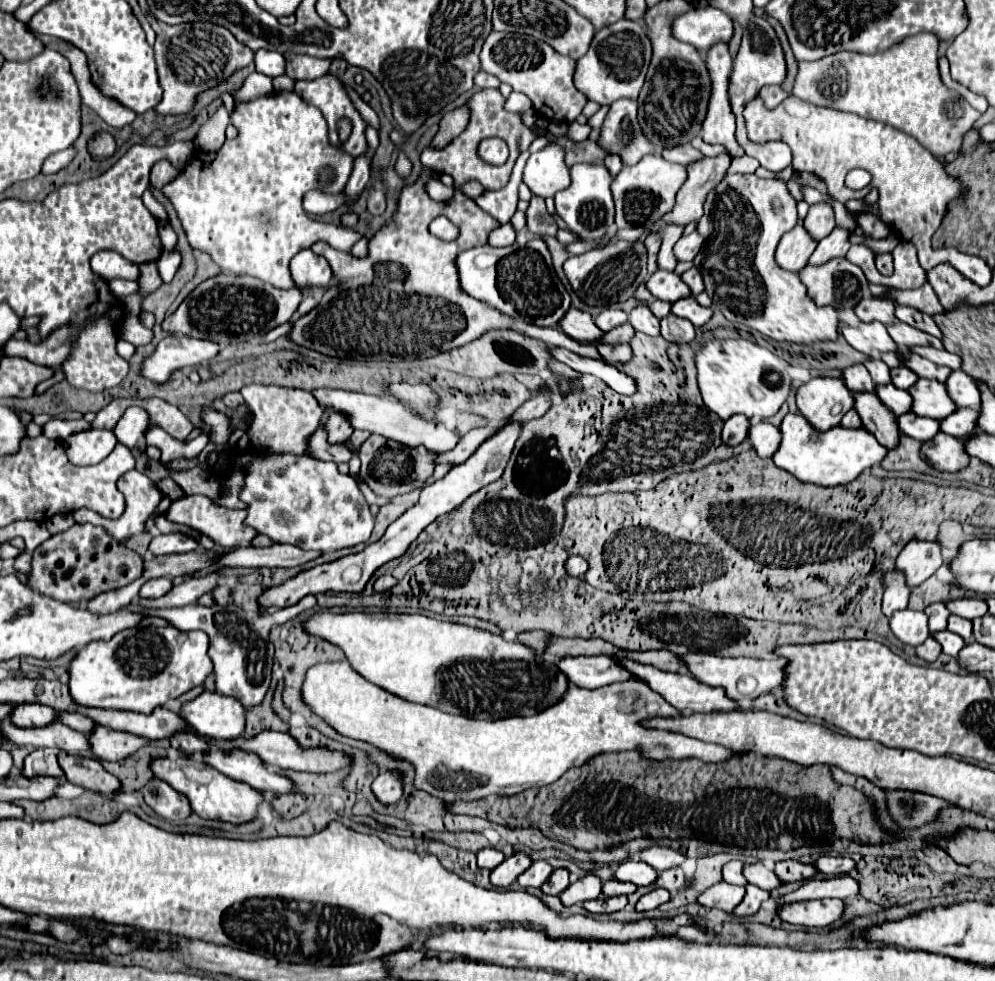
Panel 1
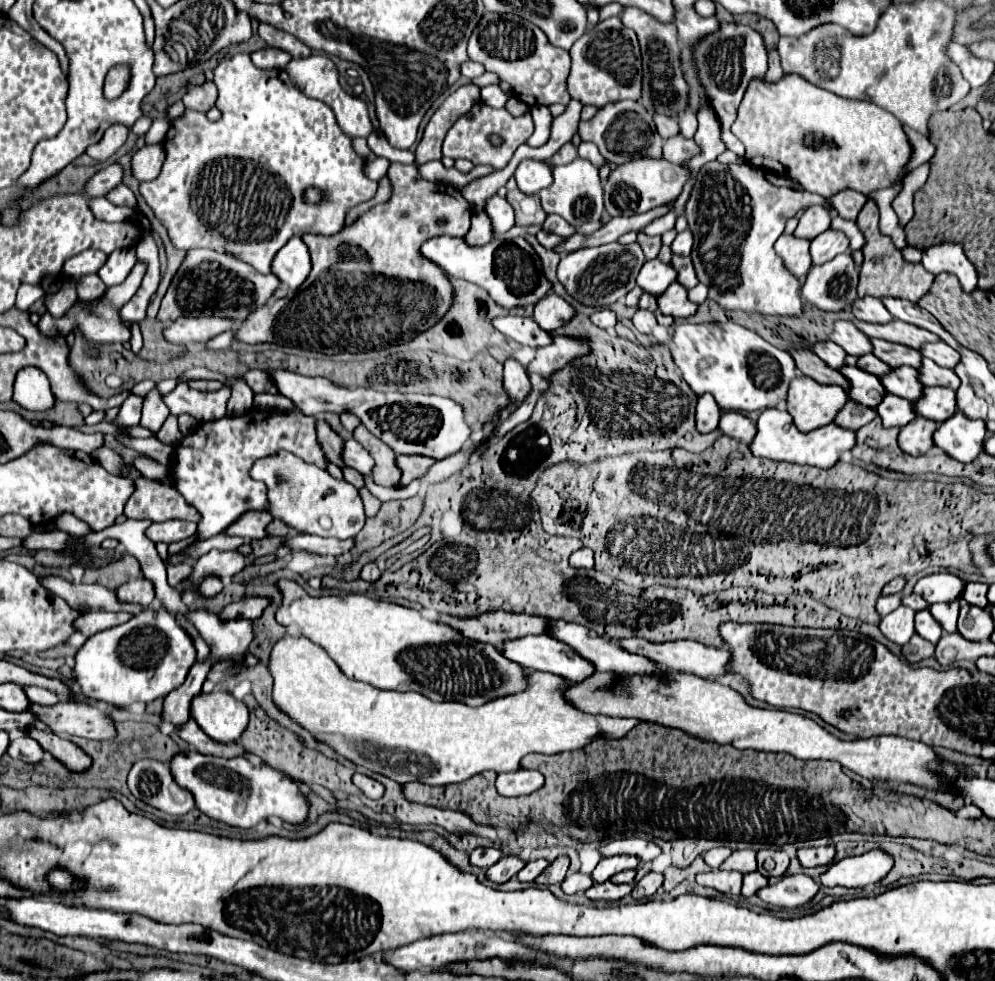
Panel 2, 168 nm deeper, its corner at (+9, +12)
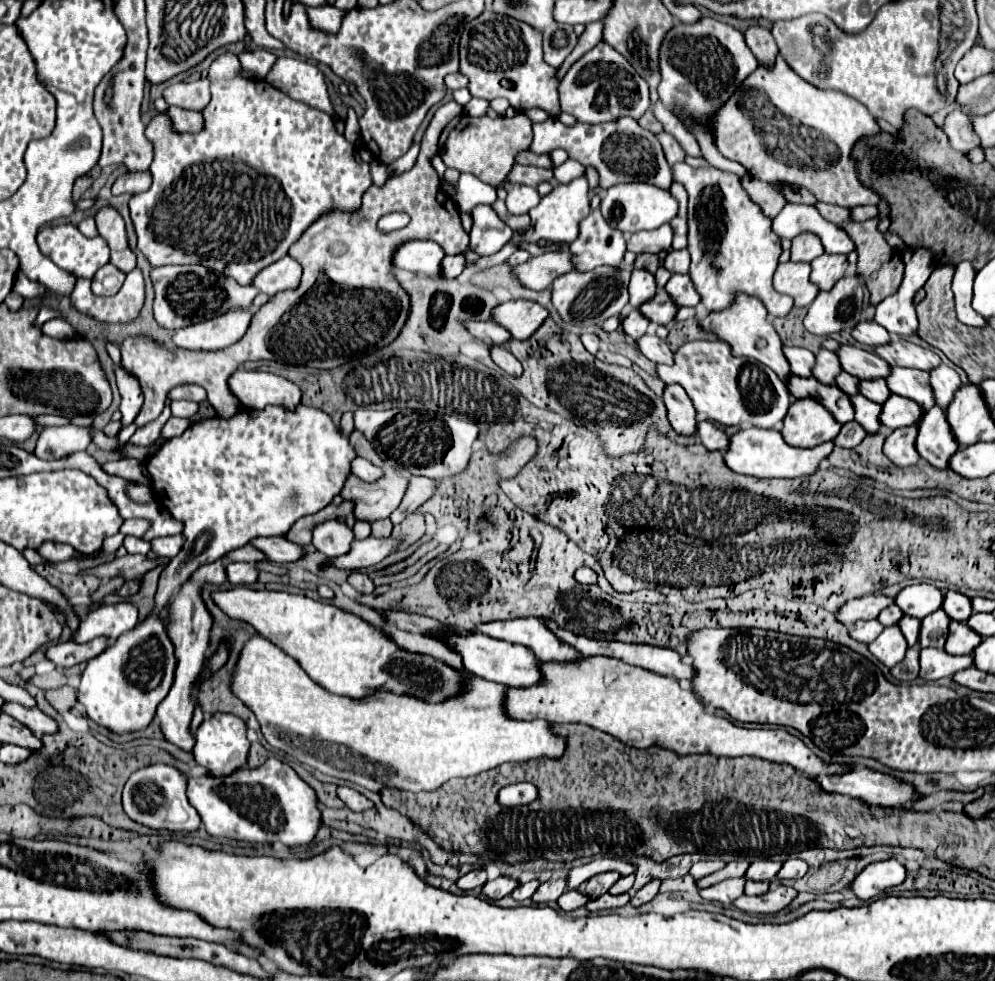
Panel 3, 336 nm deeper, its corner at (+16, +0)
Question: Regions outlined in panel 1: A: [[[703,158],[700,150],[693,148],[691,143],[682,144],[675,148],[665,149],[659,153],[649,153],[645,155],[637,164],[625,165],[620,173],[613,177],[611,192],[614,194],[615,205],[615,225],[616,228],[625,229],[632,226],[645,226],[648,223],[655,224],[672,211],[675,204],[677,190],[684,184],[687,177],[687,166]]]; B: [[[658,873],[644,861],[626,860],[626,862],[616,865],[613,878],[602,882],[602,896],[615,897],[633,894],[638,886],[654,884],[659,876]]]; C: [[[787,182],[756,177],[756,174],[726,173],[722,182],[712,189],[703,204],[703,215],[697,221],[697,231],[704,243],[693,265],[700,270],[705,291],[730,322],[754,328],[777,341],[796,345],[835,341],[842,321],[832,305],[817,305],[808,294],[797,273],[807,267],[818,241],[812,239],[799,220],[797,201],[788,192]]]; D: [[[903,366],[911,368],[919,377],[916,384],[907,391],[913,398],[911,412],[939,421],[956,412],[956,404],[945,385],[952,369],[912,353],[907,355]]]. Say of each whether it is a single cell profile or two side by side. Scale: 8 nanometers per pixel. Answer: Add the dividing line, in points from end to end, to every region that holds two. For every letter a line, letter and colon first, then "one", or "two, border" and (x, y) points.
A: two, border (659, 154), (669, 161), (678, 162), (686, 166)
B: two, border (613, 877), (621, 881), (631, 881), (636, 887)
C: two, border (799, 220), (779, 238), (774, 250), (774, 260), (781, 267), (796, 273)
D: two, border (919, 378), (932, 378), (944, 383)

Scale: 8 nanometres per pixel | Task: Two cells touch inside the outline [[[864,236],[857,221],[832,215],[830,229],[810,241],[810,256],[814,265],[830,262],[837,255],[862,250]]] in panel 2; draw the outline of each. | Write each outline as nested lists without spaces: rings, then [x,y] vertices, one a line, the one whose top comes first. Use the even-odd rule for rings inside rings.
[[[832,215],[830,229],[841,231],[843,232],[843,235],[847,236],[850,243],[850,252],[863,249],[864,236],[861,233],[860,228],[858,228],[857,221],[842,218],[838,215]]]
[[[827,229],[824,234],[810,241],[810,256],[814,265],[826,264],[837,255],[848,252],[850,252],[850,243],[841,231]]]

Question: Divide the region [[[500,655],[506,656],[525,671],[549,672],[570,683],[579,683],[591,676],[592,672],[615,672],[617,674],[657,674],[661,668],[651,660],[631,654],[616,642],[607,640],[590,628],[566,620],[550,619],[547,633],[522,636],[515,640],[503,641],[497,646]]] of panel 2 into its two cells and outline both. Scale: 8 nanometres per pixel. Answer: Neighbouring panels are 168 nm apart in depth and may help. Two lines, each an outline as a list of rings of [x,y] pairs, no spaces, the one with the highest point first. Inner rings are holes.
[[[550,619],[547,624],[547,633],[552,638],[556,638],[559,641],[563,641],[563,644],[567,644],[571,647],[572,651],[582,659],[587,660],[587,663],[592,664],[595,667],[595,671],[599,672],[615,672],[617,674],[657,674],[661,672],[661,668],[656,666],[651,660],[631,654],[621,648],[616,642],[607,640],[590,628],[581,626],[581,624],[574,624],[573,622],[567,622],[566,620]]]
[[[546,633],[503,641],[503,644],[497,646],[497,650],[499,650],[500,655],[506,656],[507,660],[511,660],[512,663],[524,668],[525,671],[549,672],[560,679],[568,680],[570,683],[583,682],[588,676],[591,676],[592,672],[595,672],[595,667],[578,656],[571,647]]]

